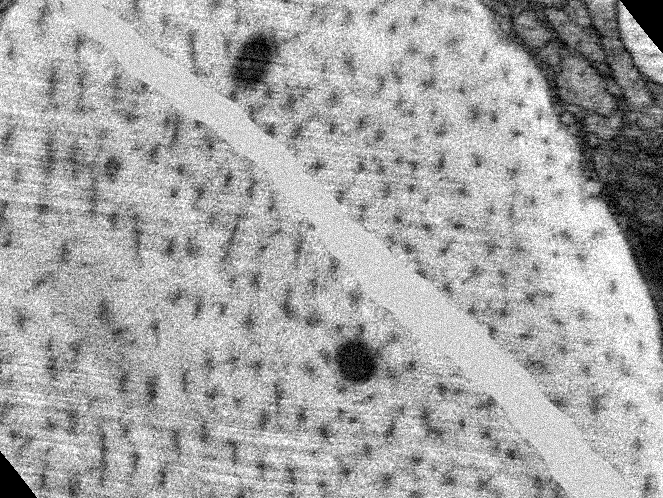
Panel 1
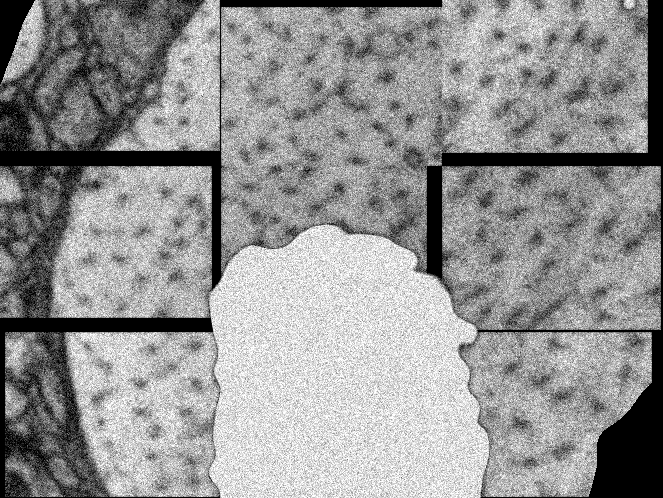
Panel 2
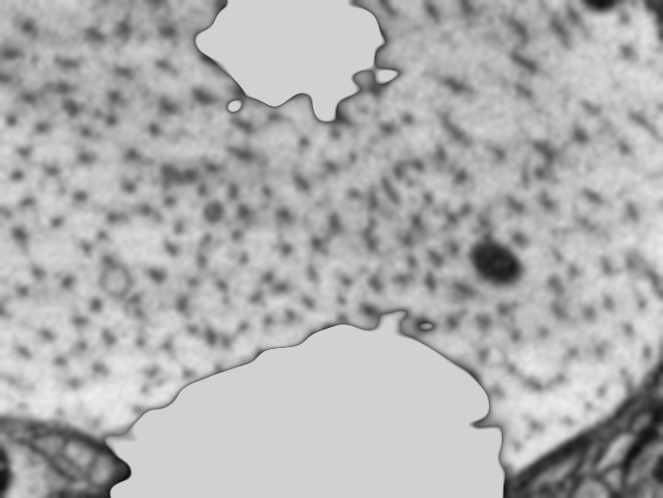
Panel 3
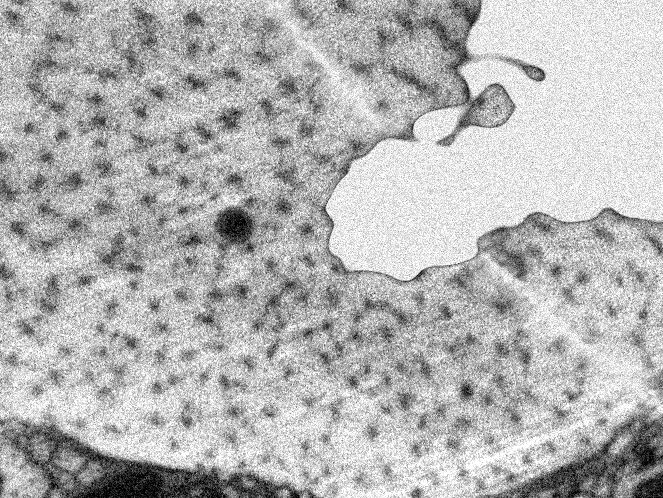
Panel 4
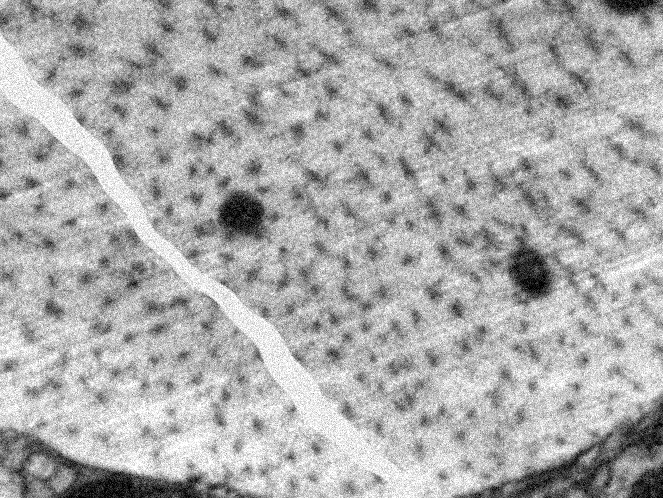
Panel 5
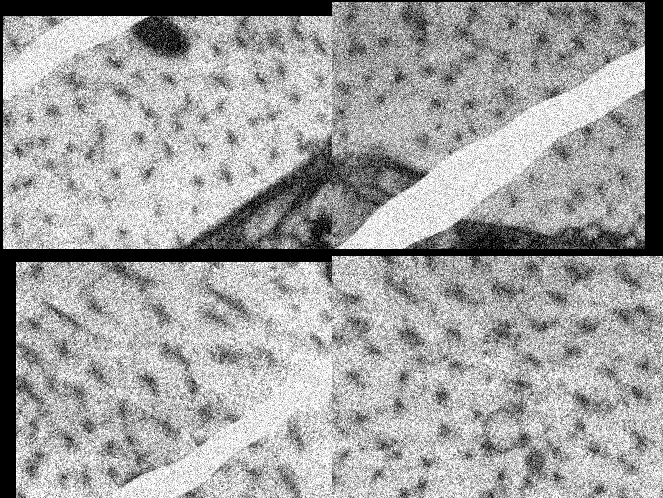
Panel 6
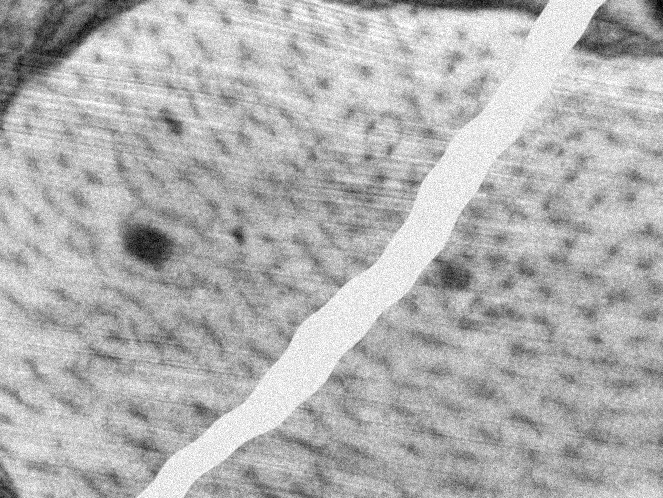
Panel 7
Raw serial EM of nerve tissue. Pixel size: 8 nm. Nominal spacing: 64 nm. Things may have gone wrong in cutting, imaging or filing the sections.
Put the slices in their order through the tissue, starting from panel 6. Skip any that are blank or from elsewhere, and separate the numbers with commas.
6, 2, 3, 7, 4, 5, 1

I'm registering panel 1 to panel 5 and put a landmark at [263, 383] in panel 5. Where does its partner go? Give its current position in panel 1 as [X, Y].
[478, 203]

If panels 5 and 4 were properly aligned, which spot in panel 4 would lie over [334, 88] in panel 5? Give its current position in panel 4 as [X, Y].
[326, 105]

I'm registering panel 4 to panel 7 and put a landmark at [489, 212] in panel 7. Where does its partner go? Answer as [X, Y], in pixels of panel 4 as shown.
[190, 288]

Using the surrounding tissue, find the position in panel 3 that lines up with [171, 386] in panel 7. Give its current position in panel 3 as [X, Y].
[497, 121]

